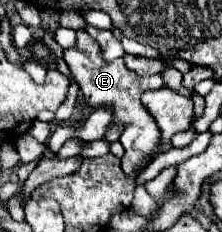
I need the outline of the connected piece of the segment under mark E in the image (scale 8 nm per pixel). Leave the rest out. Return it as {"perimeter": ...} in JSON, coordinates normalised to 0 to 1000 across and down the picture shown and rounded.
{"perimeter":[[[356,125],[347,134],[347,177],[338,203],[293,211],[284,220],[284,254],[311,280],[311,306],[329,323],[329,349],[356,366],[374,427],[401,461],[464,461],[464,453],[509,453],[518,478],[518,522],[563,522],[581,530],[572,556],[545,582],[545,625],[563,642],[563,668],[545,685],[545,720],[563,746],[608,754],[626,711],[671,677],[671,668],[707,668],[716,642],[716,547],[698,530],[698,513],[680,504],[680,487],[662,487],[662,470],[635,444],[635,401],[671,392],[671,384],[716,384],[734,375],[734,341],[725,323],[680,323],[680,332],[635,332],[599,306],[581,306],[554,272],[554,254],[518,254],[518,263],[473,263],[455,237],[455,203],[446,185],[401,159],[392,134]]]}

